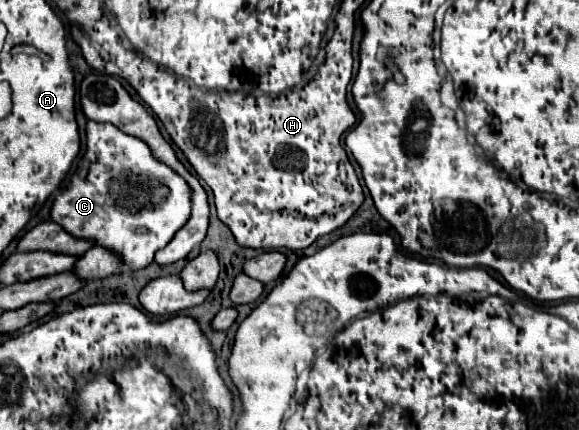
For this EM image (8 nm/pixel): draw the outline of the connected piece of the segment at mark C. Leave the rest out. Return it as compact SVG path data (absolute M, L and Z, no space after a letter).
M88 120L86 124L86 152L84 162L78 164L78 170L72 174L64 192L54 198L50 220L60 224L70 236L82 240L94 240L96 246L104 246L120 256L124 268L142 270L154 260L154 252L162 250L172 236L188 222L190 218L190 190L188 184L168 166L156 162L138 138L120 134L116 126L100 124Z

